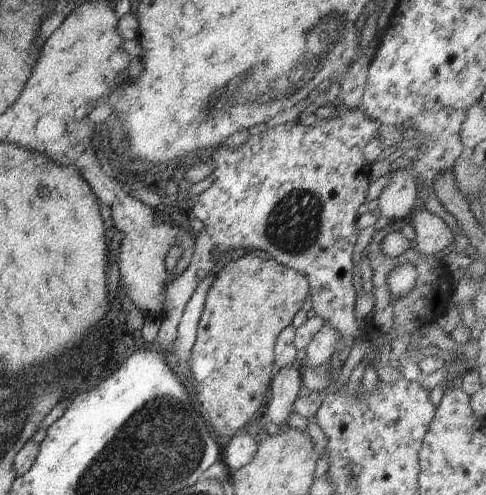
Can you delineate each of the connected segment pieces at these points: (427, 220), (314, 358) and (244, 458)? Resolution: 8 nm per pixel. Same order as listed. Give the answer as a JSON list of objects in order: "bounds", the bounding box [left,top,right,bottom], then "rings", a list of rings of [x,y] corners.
[{"bounds":[410,208,455,255],"rings":[[[425,208],[410,220],[416,232],[415,247],[422,254],[435,255],[448,251],[455,241],[455,234],[442,217],[428,212]]]},{"bounds":[302,321,340,366],"rings":[[[324,321],[324,326],[310,340],[310,344],[305,348],[306,358],[302,365],[324,366],[328,360],[331,360],[334,350],[337,348],[337,342],[340,340],[336,330]]]},{"bounds":[221,430,259,471],"rings":[[[243,430],[222,443],[221,455],[229,471],[236,471],[254,460],[258,441],[259,438]]]}]

